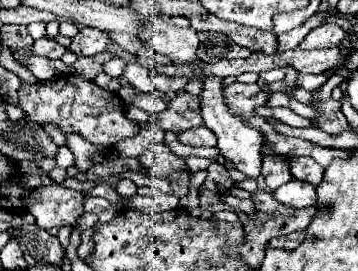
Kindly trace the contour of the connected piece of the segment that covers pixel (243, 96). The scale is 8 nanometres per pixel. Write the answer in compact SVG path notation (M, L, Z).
M234 81L224 87L224 101L226 101L228 109L236 117L240 117L244 123L248 123L250 117L258 115L256 109L266 107L268 99L270 99L270 95L264 93L256 83L244 85L244 83Z

